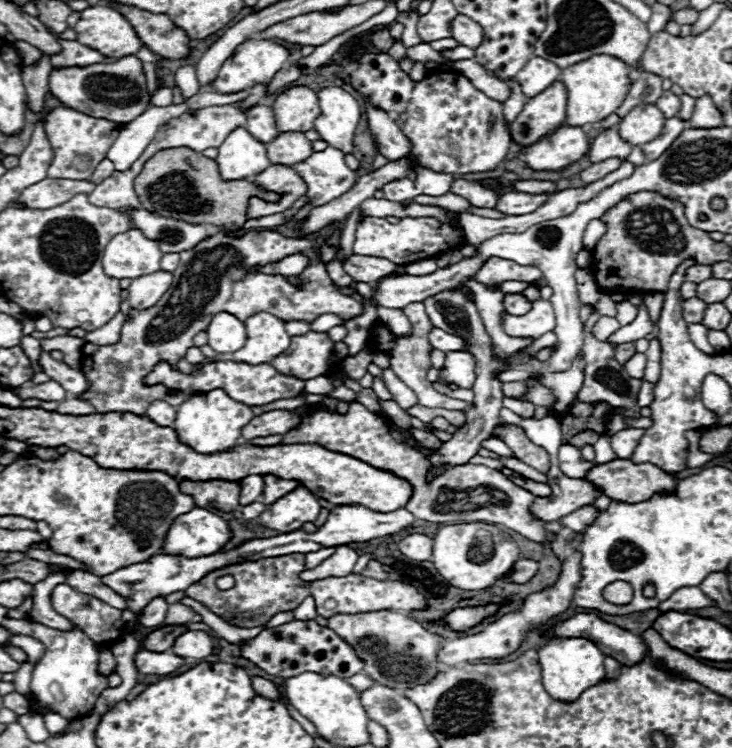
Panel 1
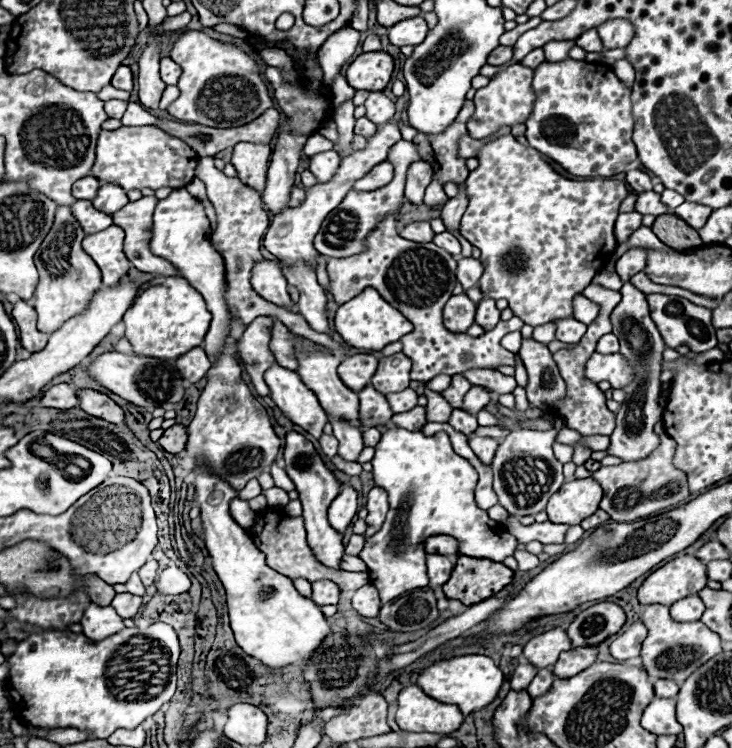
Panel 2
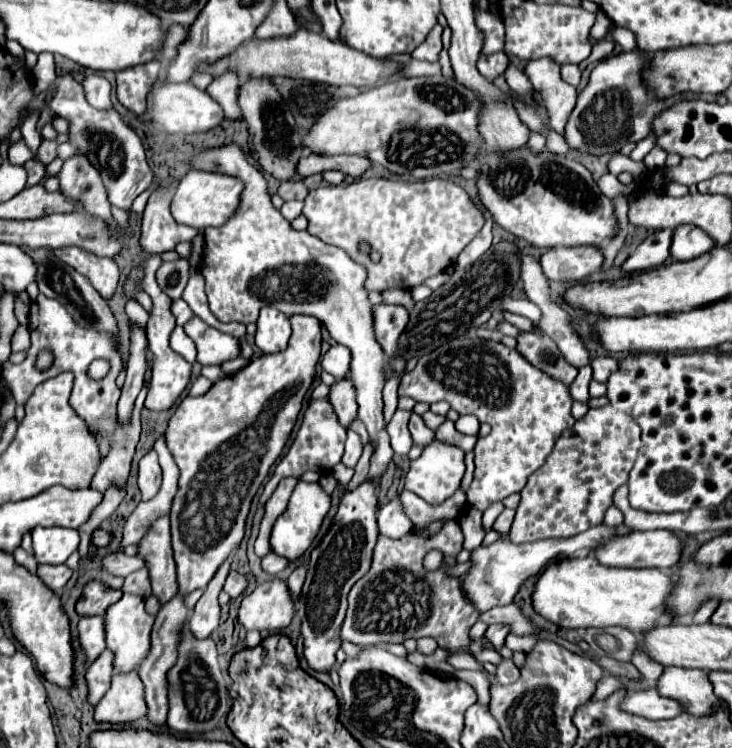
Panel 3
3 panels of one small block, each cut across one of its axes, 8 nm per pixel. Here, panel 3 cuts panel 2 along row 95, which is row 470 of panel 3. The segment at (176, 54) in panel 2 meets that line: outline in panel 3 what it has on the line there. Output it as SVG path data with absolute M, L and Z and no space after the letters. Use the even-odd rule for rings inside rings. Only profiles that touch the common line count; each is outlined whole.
M292 316L290 322L292 322L292 336L284 352L262 354L260 358L252 358L250 364L238 370L236 374L224 376L218 382L214 382L206 394L186 396L178 404L176 412L172 414L168 422L168 428L166 428L168 448L174 454L174 460L180 468L178 492L172 500L172 510L170 510L172 548L174 548L174 560L176 560L176 570L178 570L178 596L174 596L174 600L168 600L160 608L154 628L152 628L150 654L142 662L140 672L138 672L140 680L144 682L148 720L154 726L166 726L166 716L170 708L166 674L174 666L174 660L178 660L178 644L182 640L182 628L186 626L188 616L190 616L190 610L186 608L184 598L198 588L206 588L214 572L218 572L218 568L226 562L226 556L230 556L242 542L246 516L248 516L252 498L258 492L260 484L266 480L270 466L282 454L282 448L286 446L290 432L296 424L298 412L302 410L304 396L312 384L316 364L320 360L320 344L322 344L320 322L314 320L314 316Z

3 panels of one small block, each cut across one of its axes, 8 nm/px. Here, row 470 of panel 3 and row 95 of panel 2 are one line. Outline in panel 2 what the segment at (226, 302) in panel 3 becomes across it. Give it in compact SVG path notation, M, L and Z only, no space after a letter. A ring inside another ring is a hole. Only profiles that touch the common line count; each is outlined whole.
M370 92L370 96L364 102L364 108L366 108L366 118L370 118L378 126L386 124L396 112L392 100L386 98L382 92Z

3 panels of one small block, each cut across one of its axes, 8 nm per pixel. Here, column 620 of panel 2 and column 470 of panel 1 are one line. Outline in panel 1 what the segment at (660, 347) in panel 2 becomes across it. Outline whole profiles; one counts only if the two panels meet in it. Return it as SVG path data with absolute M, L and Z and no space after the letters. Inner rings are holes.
M462 284L462 288L458 288L458 290L450 288L450 290L442 290L440 294L434 294L432 298L424 298L426 314L432 322L432 326L440 328L448 334L456 334L456 336L464 338L464 342L468 344L468 352L476 360L476 382L472 386L474 400L472 400L472 406L464 410L466 424L462 428L456 428L452 438L442 442L440 448L432 450L434 454L426 456L432 462L432 470L426 474L426 482L432 482L444 470L444 466L466 464L480 450L480 444L484 440L492 438L492 430L500 424L500 408L502 408L504 394L502 394L502 382L498 380L496 374L500 370L508 368L508 360L502 354L496 352L496 346L494 346L492 338L488 336L488 332L484 328L484 322L482 322L478 310L476 310L476 304L466 298L466 294L470 294L470 292L472 290L466 284Z

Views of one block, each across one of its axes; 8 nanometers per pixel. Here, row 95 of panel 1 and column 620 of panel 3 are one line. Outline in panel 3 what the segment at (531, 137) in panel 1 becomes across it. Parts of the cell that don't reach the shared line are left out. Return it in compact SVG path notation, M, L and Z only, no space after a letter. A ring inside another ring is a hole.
M650 530L650 532L632 532L628 536L614 538L598 548L596 558L606 566L622 568L672 568L680 562L682 540L670 530Z

